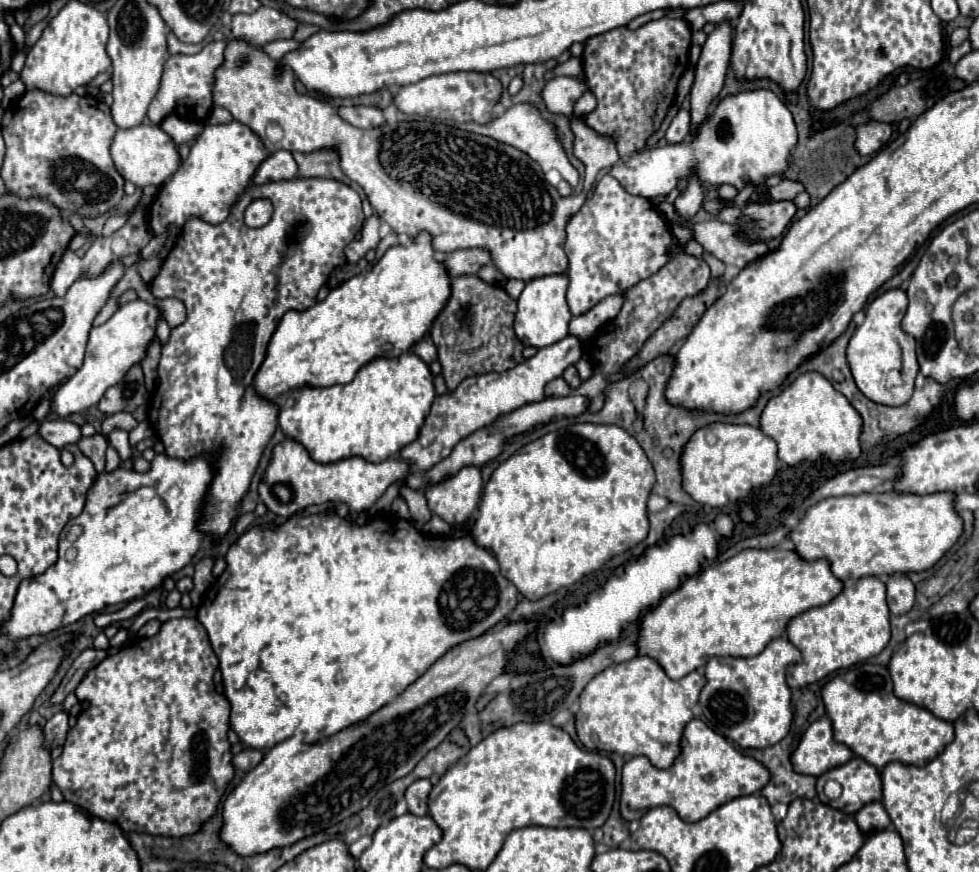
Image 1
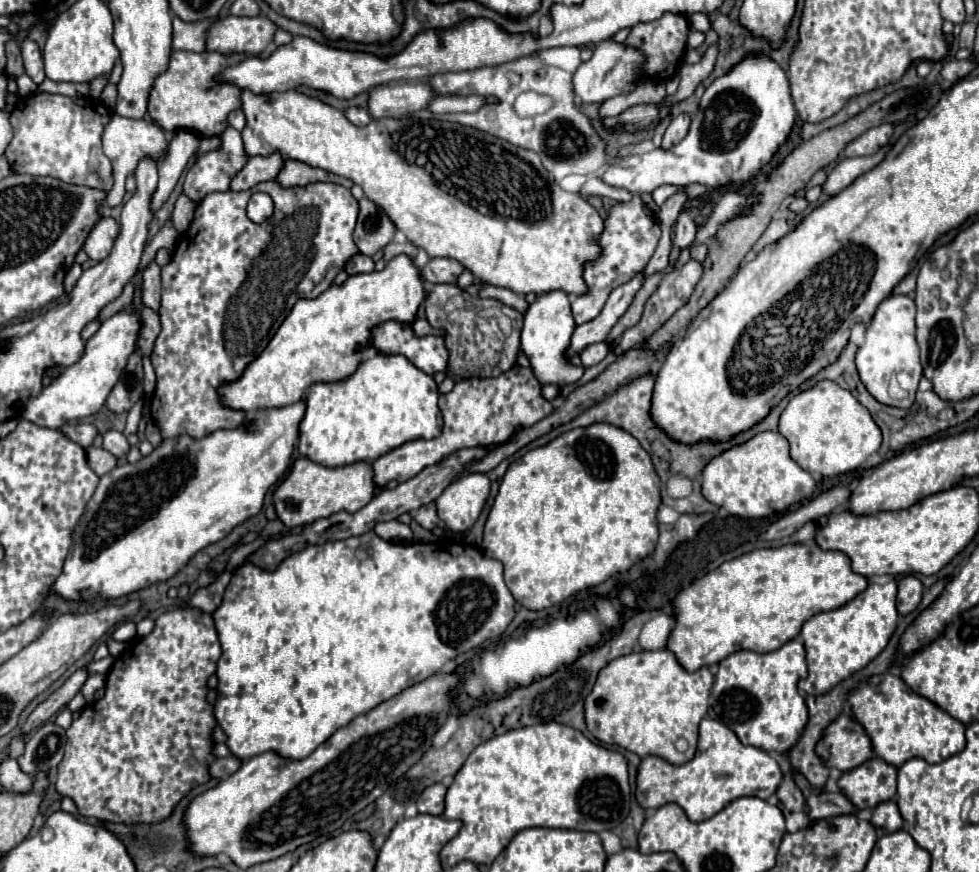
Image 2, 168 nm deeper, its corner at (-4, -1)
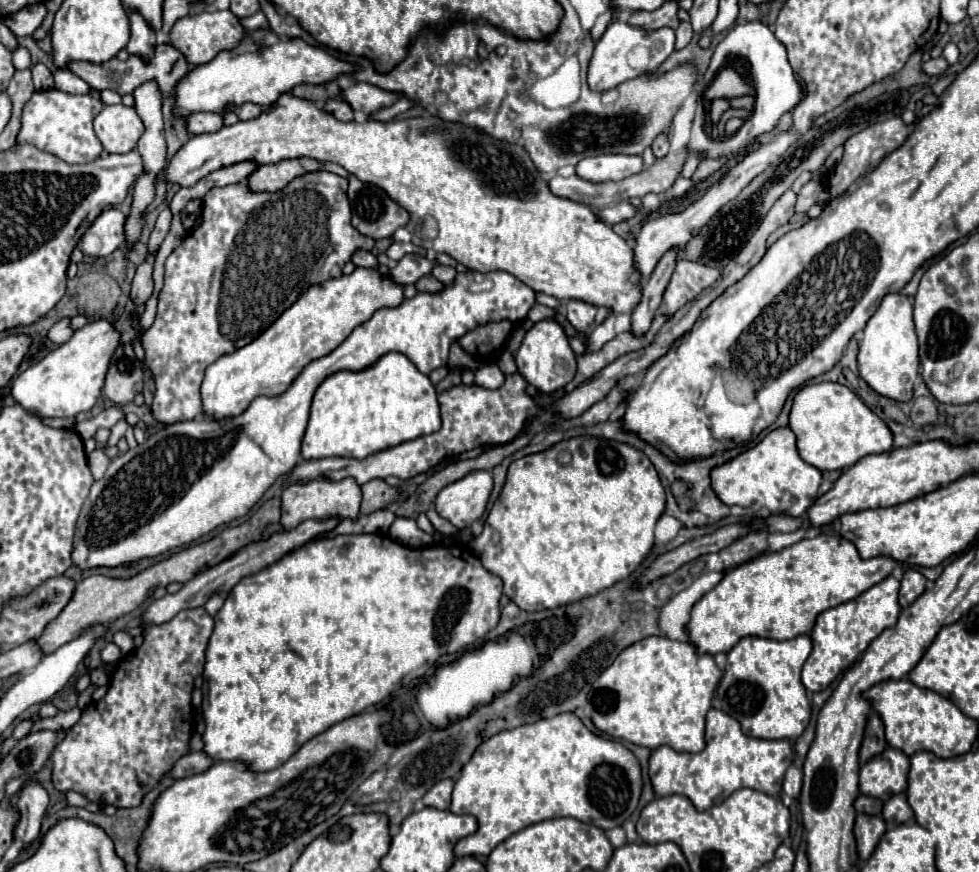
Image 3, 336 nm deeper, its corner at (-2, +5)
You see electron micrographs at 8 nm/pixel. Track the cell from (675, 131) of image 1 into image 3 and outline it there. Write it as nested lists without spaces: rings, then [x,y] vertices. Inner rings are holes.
[[[660,135],[660,137],[654,139],[654,143],[652,143],[652,151],[654,151],[654,157],[656,157],[656,159],[664,157],[664,155],[668,153],[668,149],[670,149],[670,141],[668,141],[666,135]]]

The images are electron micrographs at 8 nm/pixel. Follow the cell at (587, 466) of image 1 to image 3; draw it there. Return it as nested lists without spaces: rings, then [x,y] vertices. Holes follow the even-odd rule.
[[[574,437],[574,439],[568,439],[568,441],[556,443],[548,451],[526,455],[526,457],[522,457],[522,459],[518,459],[518,461],[514,461],[510,465],[508,477],[506,477],[506,485],[504,485],[498,501],[494,503],[494,507],[488,513],[488,519],[484,523],[484,531],[478,537],[474,537],[468,547],[476,553],[476,557],[482,561],[482,565],[490,573],[494,573],[494,575],[498,575],[502,579],[504,595],[510,597],[520,609],[524,609],[524,611],[544,611],[544,609],[554,609],[554,607],[568,605],[568,603],[580,601],[584,597],[596,595],[602,589],[608,589],[614,583],[628,579],[642,565],[642,561],[648,557],[648,553],[652,551],[654,527],[656,527],[656,521],[660,519],[660,515],[664,513],[664,509],[666,509],[664,487],[660,483],[660,477],[658,477],[654,465],[648,461],[648,457],[644,453],[640,453],[638,449],[634,449],[634,447],[626,445],[626,443],[618,443],[618,441],[606,441],[606,439],[598,439],[598,437]],[[562,451],[568,451],[572,455],[568,465],[560,465],[558,463],[558,455]]]

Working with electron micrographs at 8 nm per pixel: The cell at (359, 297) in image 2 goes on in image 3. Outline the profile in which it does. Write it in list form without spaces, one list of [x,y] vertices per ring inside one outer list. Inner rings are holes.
[[[358,267],[358,269],[354,269],[352,275],[342,275],[338,279],[324,281],[324,285],[314,285],[290,309],[286,309],[280,315],[276,325],[270,325],[260,337],[256,337],[256,341],[236,349],[236,353],[228,353],[228,355],[220,357],[206,369],[202,389],[200,389],[204,415],[210,419],[216,419],[216,421],[222,421],[226,417],[236,417],[236,415],[244,413],[244,409],[248,409],[248,405],[260,395],[284,393],[290,387],[290,383],[296,379],[296,375],[310,361],[332,353],[352,333],[352,329],[358,327],[360,323],[368,321],[374,311],[378,311],[382,307],[398,307],[402,303],[402,299],[404,299],[402,287],[396,285],[394,281],[388,281],[388,277],[384,277],[378,269],[360,269]]]

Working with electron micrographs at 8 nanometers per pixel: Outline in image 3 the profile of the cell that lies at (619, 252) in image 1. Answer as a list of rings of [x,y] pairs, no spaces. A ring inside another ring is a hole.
[[[570,299],[570,301],[566,301],[566,305],[564,305],[564,313],[566,313],[568,321],[572,323],[572,327],[576,329],[578,337],[584,337],[584,335],[588,333],[588,329],[592,327],[592,323],[594,323],[596,307],[594,307],[594,305],[588,305],[588,303],[584,303],[584,301]]]

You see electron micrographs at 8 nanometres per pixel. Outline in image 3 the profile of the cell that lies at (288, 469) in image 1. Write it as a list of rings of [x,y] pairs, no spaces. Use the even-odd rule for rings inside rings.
[[[350,477],[344,481],[334,481],[334,483],[330,483],[326,479],[316,479],[316,481],[308,481],[308,483],[292,483],[282,493],[282,521],[280,523],[288,531],[306,519],[324,521],[330,517],[338,517],[338,519],[356,521],[360,515],[360,499],[362,499],[360,485]]]

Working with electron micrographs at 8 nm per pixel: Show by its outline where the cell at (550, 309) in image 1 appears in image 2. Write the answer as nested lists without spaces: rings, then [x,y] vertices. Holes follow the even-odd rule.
[[[550,291],[542,293],[536,297],[534,303],[530,303],[528,311],[524,313],[524,327],[522,327],[522,351],[532,363],[536,379],[546,385],[546,383],[556,383],[556,385],[568,385],[574,383],[582,377],[584,369],[582,367],[570,367],[570,363],[564,359],[564,351],[570,345],[570,337],[574,333],[574,319],[570,311],[570,301],[564,291]]]

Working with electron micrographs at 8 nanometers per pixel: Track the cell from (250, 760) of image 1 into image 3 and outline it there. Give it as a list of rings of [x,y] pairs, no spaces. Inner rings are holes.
[[[202,751],[200,753],[190,753],[190,755],[180,757],[172,765],[172,769],[166,773],[166,777],[172,777],[172,779],[190,777],[190,775],[196,775],[196,773],[206,771],[210,765],[212,765],[212,759],[206,753],[202,753]]]

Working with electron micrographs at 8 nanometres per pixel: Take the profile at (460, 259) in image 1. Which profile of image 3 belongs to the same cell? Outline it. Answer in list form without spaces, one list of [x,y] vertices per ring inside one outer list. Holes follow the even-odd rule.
[[[404,255],[392,269],[388,267],[384,271],[384,275],[398,285],[410,285],[410,283],[416,283],[420,277],[428,275],[434,265],[436,265],[436,261],[430,261],[426,257]]]

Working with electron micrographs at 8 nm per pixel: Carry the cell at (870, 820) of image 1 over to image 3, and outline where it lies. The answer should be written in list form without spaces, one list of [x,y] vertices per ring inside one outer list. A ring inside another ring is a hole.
[[[898,793],[894,797],[890,797],[882,809],[882,817],[886,821],[886,825],[892,829],[896,825],[902,825],[902,823],[908,823],[914,819],[914,811],[908,803],[908,797],[906,793]]]

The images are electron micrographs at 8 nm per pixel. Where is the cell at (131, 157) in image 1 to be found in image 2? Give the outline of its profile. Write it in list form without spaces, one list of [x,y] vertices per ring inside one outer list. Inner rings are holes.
[[[112,115],[112,121],[106,125],[102,135],[102,145],[106,157],[112,161],[114,167],[114,189],[108,193],[106,199],[106,205],[111,208],[122,203],[126,177],[134,173],[134,167],[138,167],[138,159],[142,159],[142,155],[154,155],[154,159],[160,161],[162,155],[166,155],[168,151],[164,129],[158,127],[152,119],[128,119],[120,115]]]

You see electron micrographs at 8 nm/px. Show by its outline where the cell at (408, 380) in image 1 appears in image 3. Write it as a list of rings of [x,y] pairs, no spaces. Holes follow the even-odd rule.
[[[388,353],[364,371],[334,373],[316,389],[310,409],[308,429],[302,441],[302,457],[304,459],[324,459],[324,457],[366,459],[368,455],[396,447],[404,441],[412,441],[416,437],[436,433],[438,429],[440,429],[440,409],[436,401],[436,389],[430,383],[428,375],[420,373],[406,355]]]

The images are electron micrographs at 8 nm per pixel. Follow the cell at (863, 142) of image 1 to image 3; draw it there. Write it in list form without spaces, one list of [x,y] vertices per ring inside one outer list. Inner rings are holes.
[[[924,105],[922,111],[920,111],[920,115],[916,117],[916,121],[914,121],[912,125],[906,125],[906,123],[902,121],[902,117],[892,117],[892,119],[888,119],[888,121],[870,125],[870,127],[862,129],[860,133],[852,135],[852,137],[844,143],[844,157],[842,157],[842,161],[834,165],[832,173],[830,173],[828,179],[826,179],[826,189],[828,189],[828,193],[830,193],[830,199],[840,197],[842,193],[848,191],[848,187],[850,187],[858,177],[868,175],[870,171],[874,171],[874,169],[878,167],[878,163],[884,159],[884,155],[896,151],[896,149],[906,141],[906,137],[914,131],[916,123],[918,123],[924,115],[928,115],[934,107],[936,107],[936,105]]]

